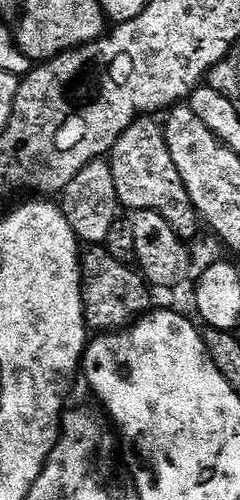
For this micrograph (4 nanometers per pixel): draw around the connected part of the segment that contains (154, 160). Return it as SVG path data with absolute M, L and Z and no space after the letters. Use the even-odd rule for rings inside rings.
M152 116L138 117L119 135L119 139L113 144L107 160L113 178L115 179L115 191L117 200L129 211L142 209L143 211L155 211L171 223L171 227L178 231L184 230L185 213L194 212L193 204L185 195L185 188L179 183L169 185L171 181L171 166L169 163L169 148L165 142L165 131L160 124L157 125Z

